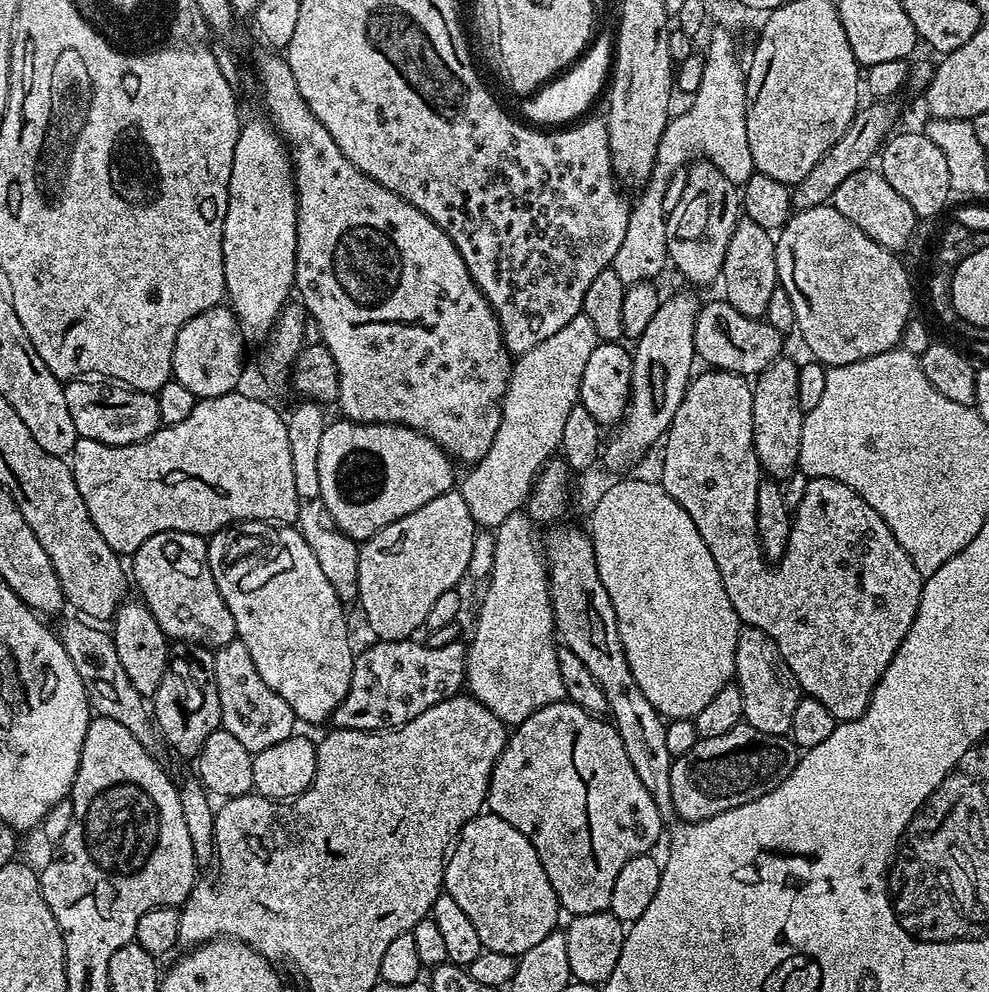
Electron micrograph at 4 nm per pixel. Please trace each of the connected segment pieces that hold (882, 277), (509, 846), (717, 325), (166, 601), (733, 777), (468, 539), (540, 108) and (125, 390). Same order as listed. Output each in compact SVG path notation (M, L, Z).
M819 204L813 208L801 208L793 211L792 215L788 217L788 221L784 223L784 227L779 229L775 242L776 278L779 287L784 288L786 294L790 294L790 302L794 302L795 331L800 332L805 346L812 351L811 359L813 361L819 362L828 368L837 368L838 366L846 366L850 362L862 362L866 358L874 358L874 354L882 354L886 350L899 345L904 333L904 327L914 316L914 297L912 283L907 276L907 271L904 269L905 261L897 253L878 246L878 242L874 242L874 238L862 234L862 230L858 230L858 226L854 226L854 222L842 218L842 214L838 214L838 210L828 204Z
M481 814L470 822L466 822L466 826L460 831L460 835L456 837L454 847L451 849L444 865L443 891L450 898L454 898L454 902L458 902L458 906L462 906L462 911L469 916L470 922L474 922L474 930L478 930L478 938L484 943L487 951L510 954L517 958L526 950L530 950L530 946L534 946L537 942L542 942L542 938L546 938L546 934L557 931L558 924L556 924L556 919L562 916L562 909L554 892L554 886L550 882L550 878L546 878L546 870L542 866L542 862L538 858L532 843L518 830L514 830L514 826L510 826L510 822L491 814Z
M720 298L713 304L705 303L696 315L696 354L712 370L736 372L745 378L755 378L785 351L784 340L781 332L770 326L767 320L742 314Z
M159 532L146 538L146 542L142 542L142 546L138 546L138 550L131 553L130 576L134 581L135 591L136 588L140 591L139 599L148 607L150 614L154 614L165 636L173 641L184 640L180 642L215 650L237 639L234 618L208 565L208 540L197 532Z
M741 722L734 730L726 730L726 734L718 734L718 738L700 738L686 754L675 757L671 761L670 774L670 807L681 816L681 821L697 824L703 820L714 818L726 810L734 810L734 806L742 806L754 798L762 798L762 794L770 794L794 770L800 761L802 752L788 736L762 734L762 730L754 730L754 726Z
M453 490L426 502L426 506L418 506L414 514L390 522L390 526L363 541L358 558L358 608L364 611L364 620L377 641L406 640L424 628L426 614L430 614L430 606L434 606L438 594L461 583L474 550L477 531L478 525L471 517L470 507L466 506L461 493Z
M606 30L602 33L599 31L575 64L523 99L525 101L522 104L523 115L521 114L521 117L534 126L562 126L583 117L595 98L599 94L601 97L607 85L614 60L614 51L613 31Z
M73 378L64 384L64 393L79 439L126 446L153 436L161 427L158 402L153 393L138 392L135 388L104 378Z

